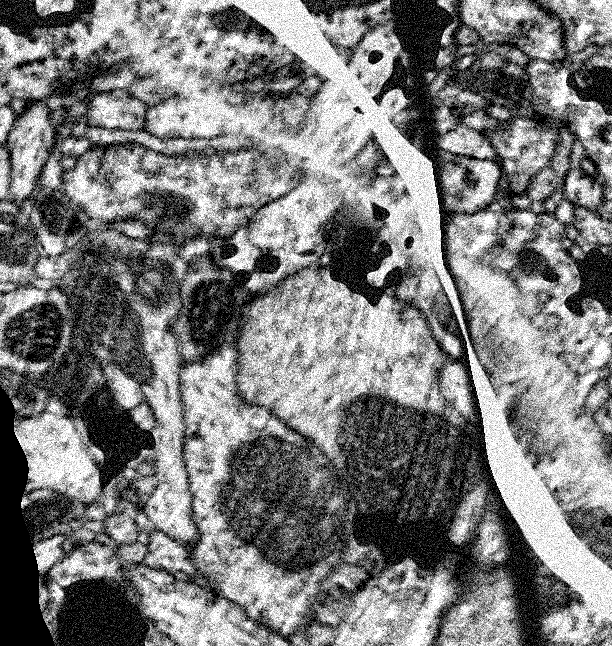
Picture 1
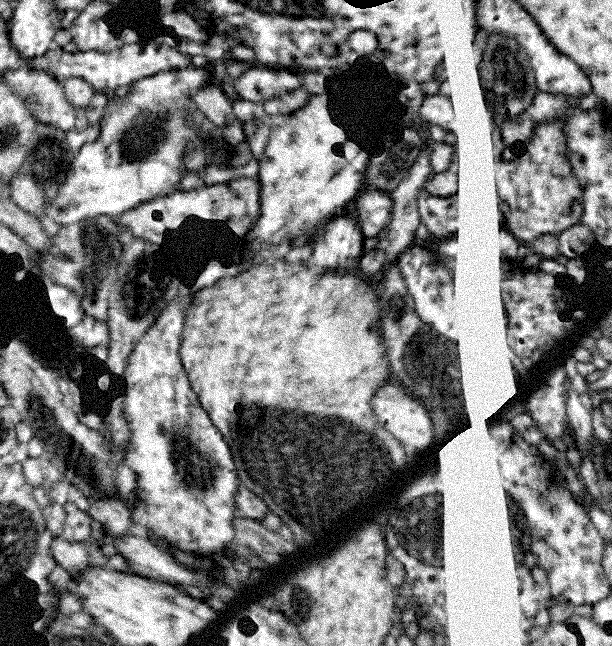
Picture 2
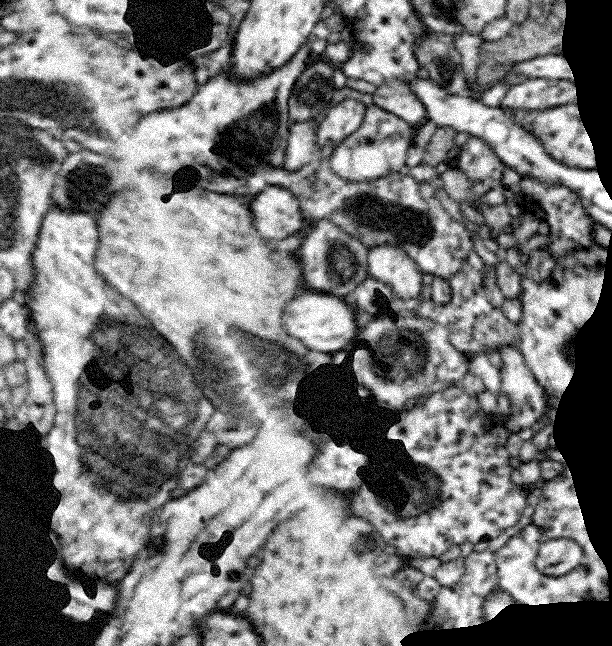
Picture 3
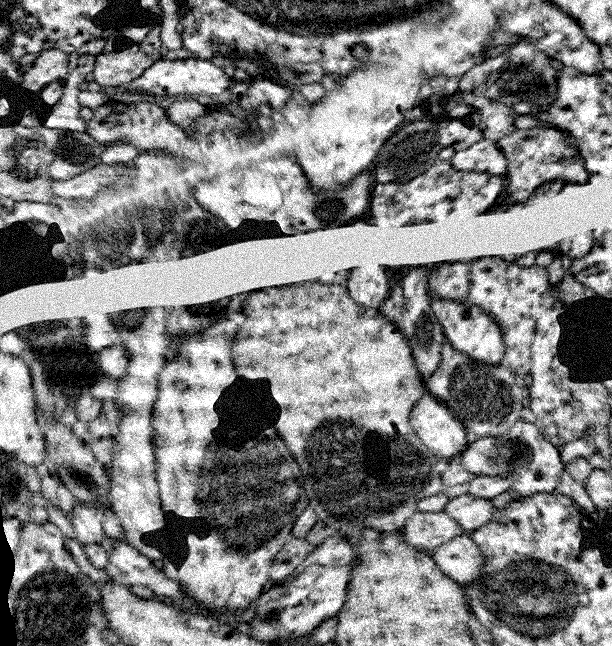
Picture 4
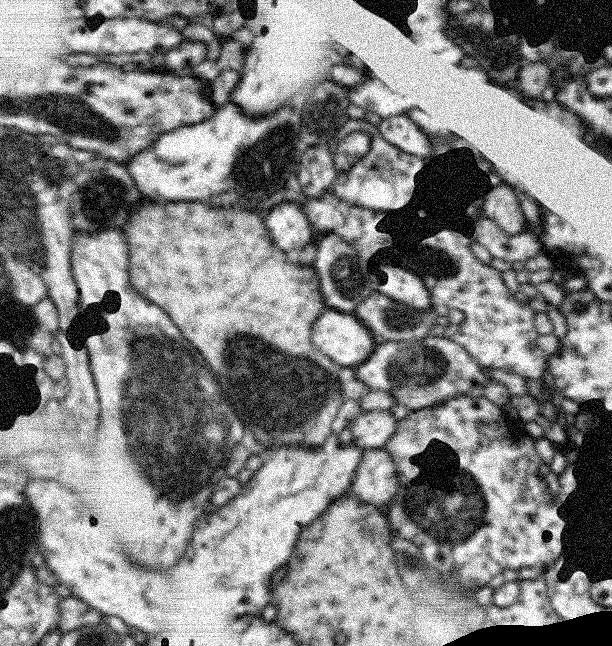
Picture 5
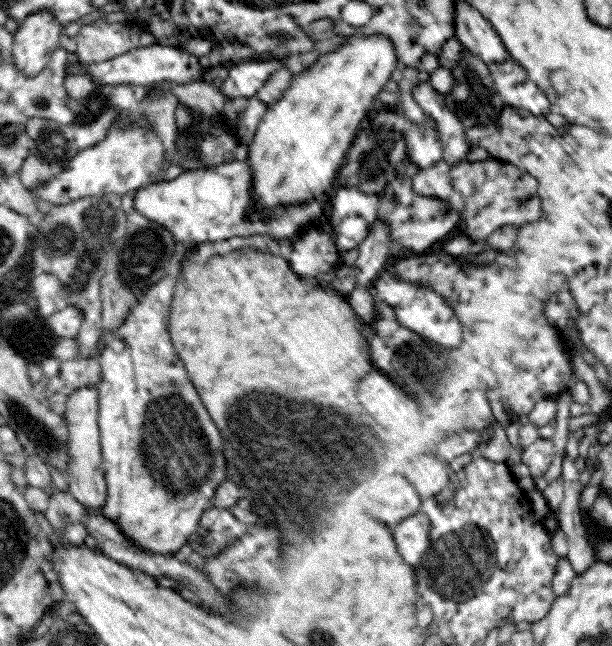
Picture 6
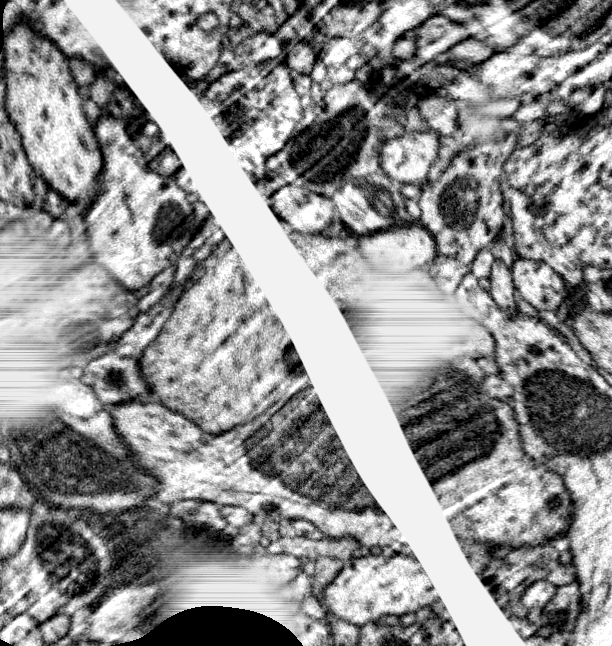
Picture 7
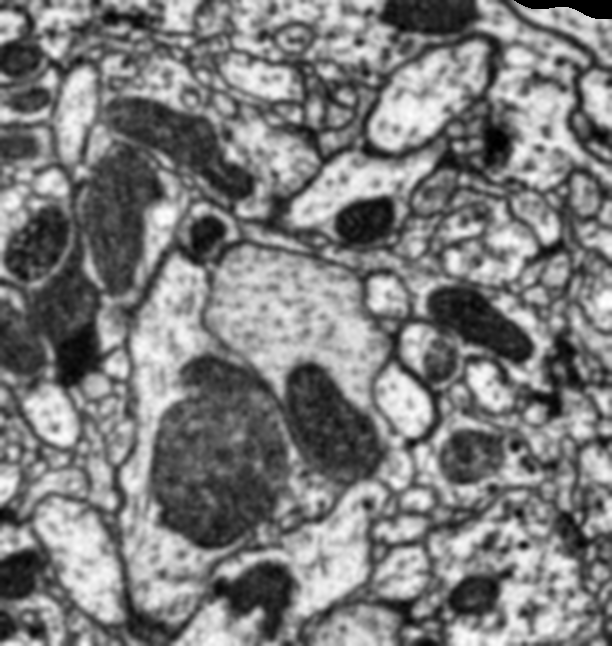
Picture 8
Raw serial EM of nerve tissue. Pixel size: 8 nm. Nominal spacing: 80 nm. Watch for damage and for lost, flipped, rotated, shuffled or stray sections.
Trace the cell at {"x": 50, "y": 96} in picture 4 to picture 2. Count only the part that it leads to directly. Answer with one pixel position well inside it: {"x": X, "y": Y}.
{"x": 36, "y": 21}

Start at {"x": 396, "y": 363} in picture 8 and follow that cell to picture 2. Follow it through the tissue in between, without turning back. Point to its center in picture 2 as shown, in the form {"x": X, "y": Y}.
{"x": 410, "y": 423}

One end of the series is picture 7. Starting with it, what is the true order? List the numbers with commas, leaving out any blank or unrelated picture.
7, 8, 3, 5, 1, 4, 6, 2

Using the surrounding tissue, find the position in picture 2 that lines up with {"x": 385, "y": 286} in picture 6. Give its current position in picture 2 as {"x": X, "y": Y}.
{"x": 409, "y": 276}

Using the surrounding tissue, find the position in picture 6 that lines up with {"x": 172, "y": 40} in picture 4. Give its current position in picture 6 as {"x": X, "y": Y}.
{"x": 158, "y": 25}

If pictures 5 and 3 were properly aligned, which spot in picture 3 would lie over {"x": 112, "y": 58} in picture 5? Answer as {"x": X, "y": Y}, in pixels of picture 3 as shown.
{"x": 99, "y": 34}

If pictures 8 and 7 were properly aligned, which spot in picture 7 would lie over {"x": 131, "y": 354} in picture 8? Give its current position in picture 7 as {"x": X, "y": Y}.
{"x": 225, "y": 502}

